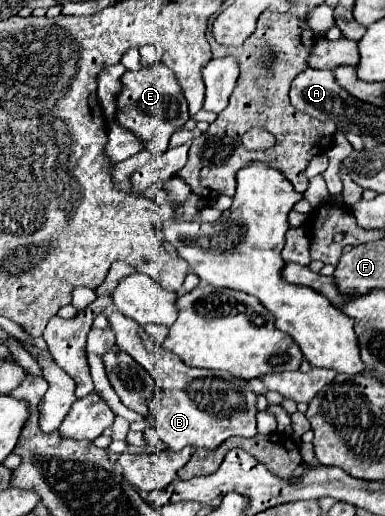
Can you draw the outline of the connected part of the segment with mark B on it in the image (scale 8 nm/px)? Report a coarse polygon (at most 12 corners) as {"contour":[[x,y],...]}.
{"contour":[[121,312],[117,346],[157,382],[149,416],[167,448],[257,434],[257,394],[229,372],[157,350]]}

